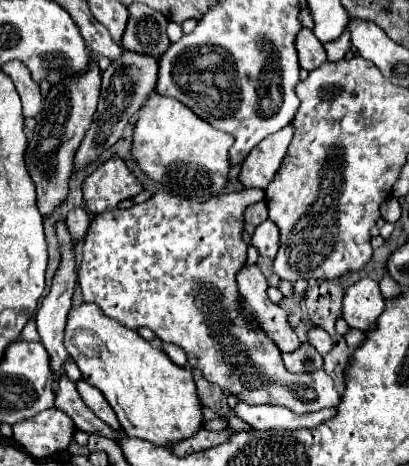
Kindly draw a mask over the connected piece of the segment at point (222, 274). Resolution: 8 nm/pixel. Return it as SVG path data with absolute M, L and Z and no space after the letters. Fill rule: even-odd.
M248 188L248 190L242 190L242 192L234 192L234 194L218 194L218 196L212 196L208 198L206 202L204 200L194 200L194 198L180 198L180 196L174 196L174 194L168 194L168 192L156 192L152 198L148 198L146 202L142 204L136 204L132 208L112 208L112 210L106 210L102 216L96 216L90 224L90 232L86 234L86 240L82 244L82 262L78 266L78 284L82 288L82 296L84 296L84 302L94 302L102 308L102 312L118 322L122 322L124 326L136 330L140 326L148 326L156 332L156 336L164 342L174 342L178 346L182 346L188 354L188 362L192 368L198 368L202 370L204 378L212 384L218 384L222 390L238 396L238 400L244 400L248 404L274 404L274 406L284 406L292 412L318 412L322 408L332 408L332 406L338 406L340 404L340 394L336 392L334 388L334 382L332 378L324 372L324 370L318 370L316 374L290 374L286 372L284 364L282 364L282 354L280 350L276 348L276 344L264 334L264 332L250 332L250 328L246 328L246 324L240 324L242 322L242 316L238 316L238 312L234 312L234 304L238 304L238 286L236 286L236 274L238 274L238 268L242 268L242 264L246 262L246 242L242 240L242 232L244 232L244 210L248 208L248 204L254 204L254 202L260 202L264 200L264 190L260 188Z

